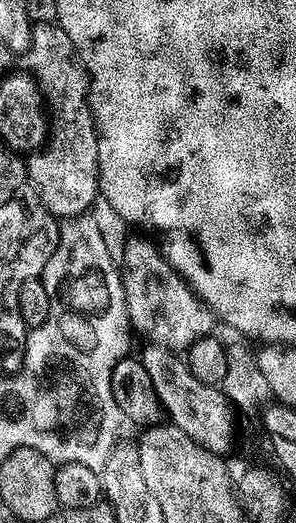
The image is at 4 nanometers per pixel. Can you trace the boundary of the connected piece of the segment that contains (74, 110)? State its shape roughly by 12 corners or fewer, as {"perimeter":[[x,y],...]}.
{"perimeter":[[36,23],[24,56],[49,116],[26,159],[48,213],[87,214],[98,189],[90,75],[68,33]]}

